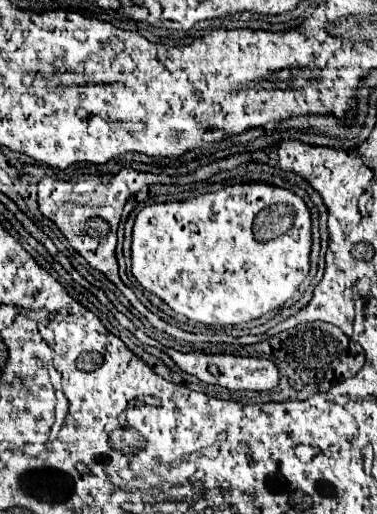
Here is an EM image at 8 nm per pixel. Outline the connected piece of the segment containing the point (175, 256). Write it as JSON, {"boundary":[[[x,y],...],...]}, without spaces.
{"boundary":[[[251,180],[189,200],[153,203],[143,208],[133,226],[131,272],[143,288],[153,294],[159,292],[157,296],[177,314],[201,324],[229,326],[257,320],[291,300],[309,276],[311,246],[311,210],[305,200],[287,188]]]}

